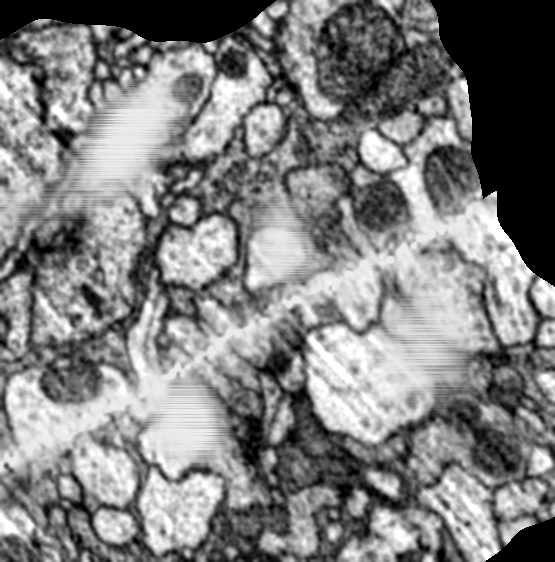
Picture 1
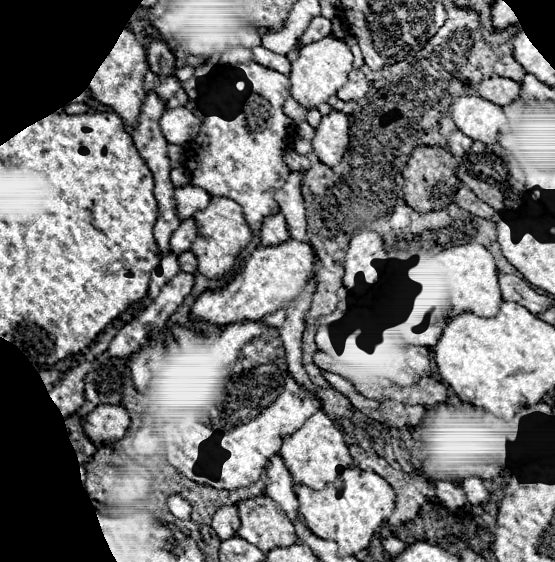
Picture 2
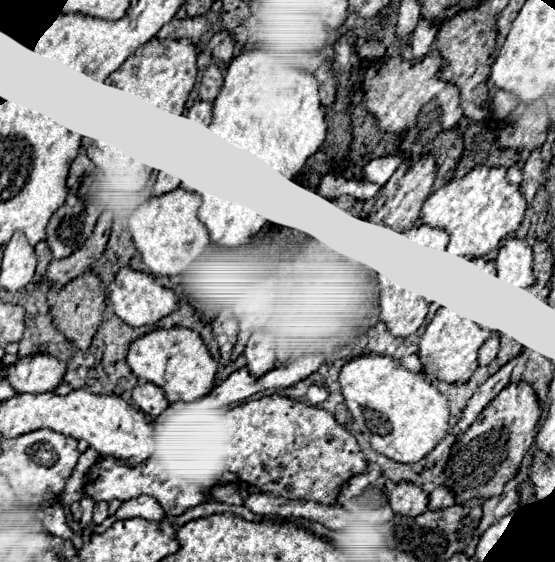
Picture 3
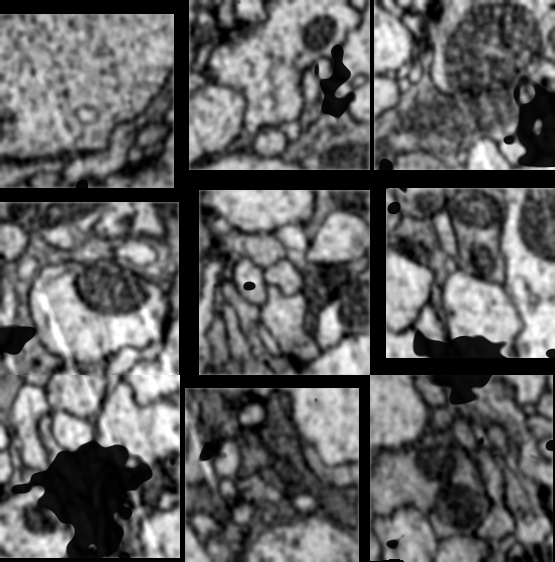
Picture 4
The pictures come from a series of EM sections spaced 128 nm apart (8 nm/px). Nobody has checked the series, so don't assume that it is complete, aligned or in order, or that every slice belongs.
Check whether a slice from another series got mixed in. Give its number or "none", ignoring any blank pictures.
none

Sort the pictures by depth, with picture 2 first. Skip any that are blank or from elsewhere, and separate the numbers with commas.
2, 4, 1, 3

